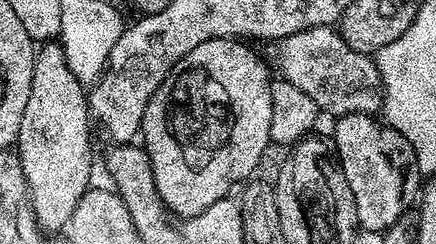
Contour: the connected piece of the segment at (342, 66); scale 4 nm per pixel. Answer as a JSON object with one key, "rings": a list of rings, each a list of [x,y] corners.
{"rings":[[[332,26],[289,34],[274,42],[273,57],[281,68],[280,76],[313,98],[313,103],[331,117],[354,114],[378,114],[383,105],[379,68],[368,55],[349,48]]]}

